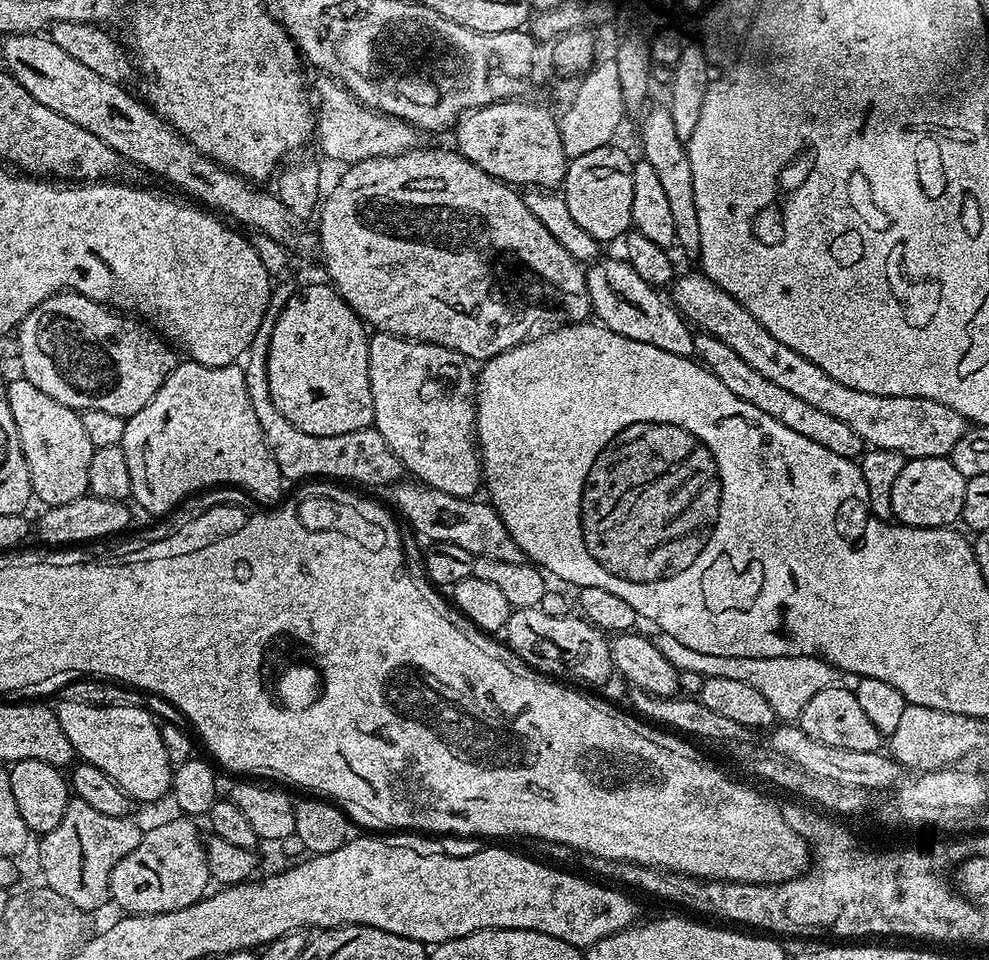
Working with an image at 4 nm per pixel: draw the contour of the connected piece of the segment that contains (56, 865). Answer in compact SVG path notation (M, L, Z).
M72 798L69 799L66 806L66 814L62 814L62 822L54 826L54 830L43 833L40 840L40 872L44 875L43 883L54 894L62 894L66 902L74 902L83 912L95 913L95 908L100 908L110 900L110 874L114 874L114 866L138 846L142 828L132 821L128 816L111 816L110 814L101 814L99 810L94 810L86 802Z

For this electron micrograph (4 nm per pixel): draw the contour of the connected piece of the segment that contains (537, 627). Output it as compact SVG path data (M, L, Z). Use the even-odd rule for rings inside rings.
M539 606L517 608L510 614L502 636L508 639L513 654L517 656L515 659L533 670L543 669L544 659L548 659L550 667L569 672L588 684L600 684L608 675L613 675L609 637L579 615L546 614L546 610Z

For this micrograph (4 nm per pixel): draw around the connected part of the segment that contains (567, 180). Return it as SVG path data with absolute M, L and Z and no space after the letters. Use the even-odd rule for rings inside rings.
M616 147L599 148L590 150L590 154L571 157L562 185L562 195L570 210L570 218L574 218L574 222L578 222L586 234L601 242L619 241L632 228L634 160Z

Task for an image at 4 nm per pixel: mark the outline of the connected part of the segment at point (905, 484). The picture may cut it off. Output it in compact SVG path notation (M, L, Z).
M948 456L909 459L902 466L902 472L890 492L892 516L911 528L947 528L955 525L962 517L967 485L966 477L958 474Z

